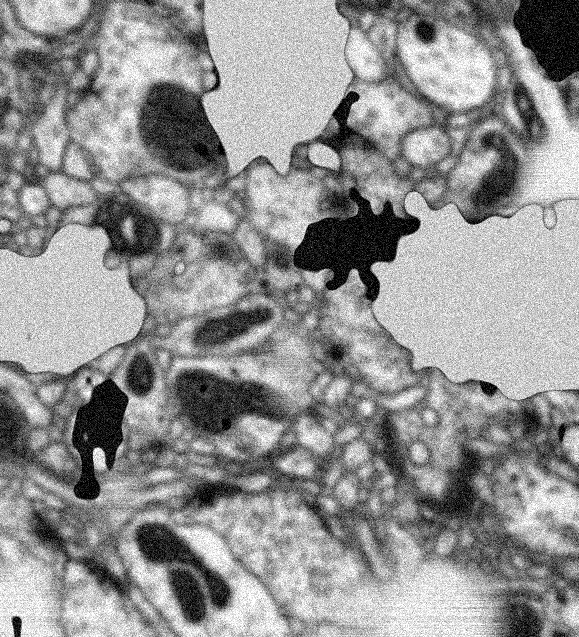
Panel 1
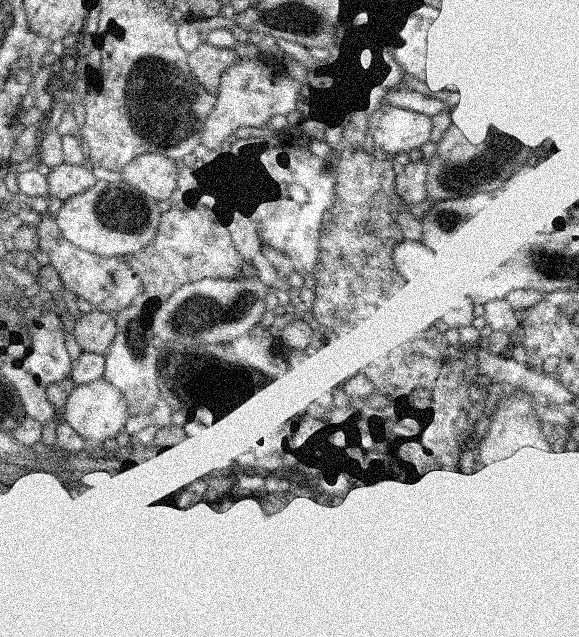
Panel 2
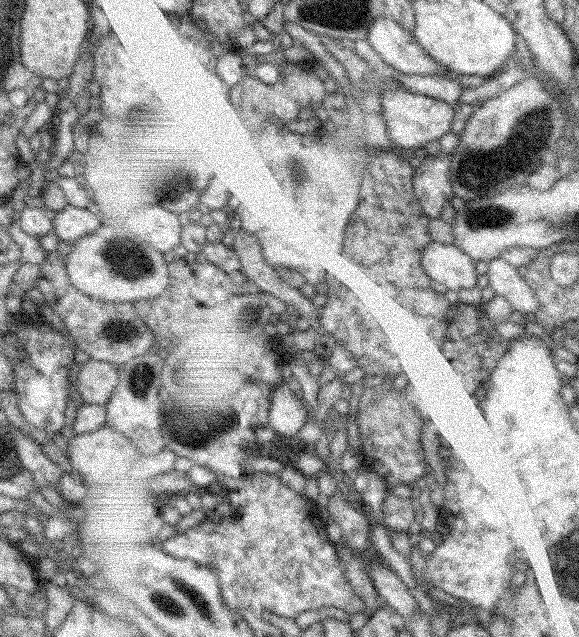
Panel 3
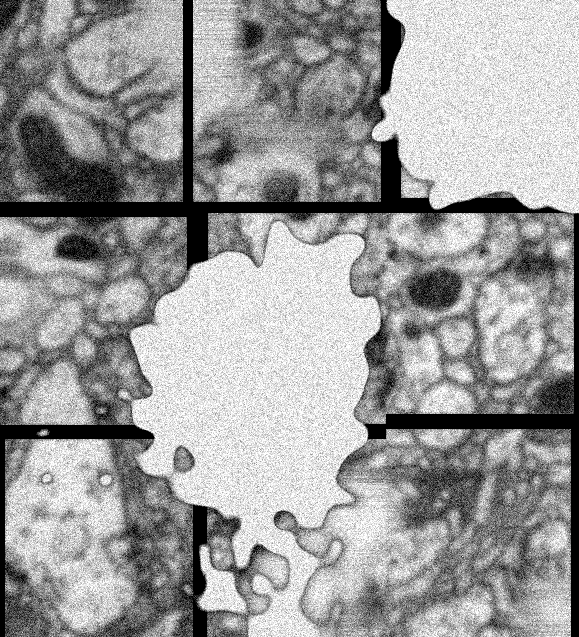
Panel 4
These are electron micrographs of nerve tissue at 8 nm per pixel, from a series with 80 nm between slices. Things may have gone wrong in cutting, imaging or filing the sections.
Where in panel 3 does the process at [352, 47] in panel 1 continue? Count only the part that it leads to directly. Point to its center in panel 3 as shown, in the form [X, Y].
[398, 49]

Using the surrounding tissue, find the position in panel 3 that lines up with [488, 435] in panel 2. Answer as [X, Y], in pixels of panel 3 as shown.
[495, 393]

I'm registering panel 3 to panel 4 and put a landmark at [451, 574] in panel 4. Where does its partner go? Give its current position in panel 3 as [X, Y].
[106, 601]

